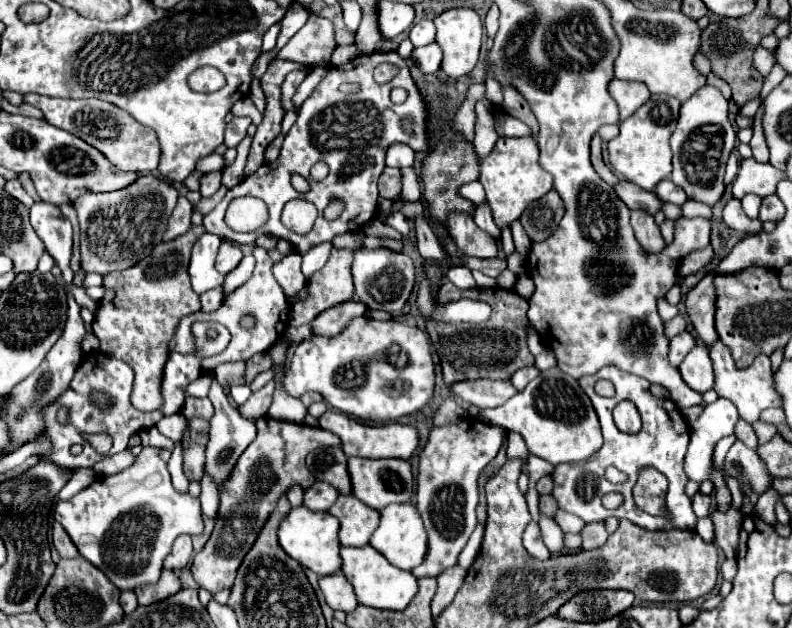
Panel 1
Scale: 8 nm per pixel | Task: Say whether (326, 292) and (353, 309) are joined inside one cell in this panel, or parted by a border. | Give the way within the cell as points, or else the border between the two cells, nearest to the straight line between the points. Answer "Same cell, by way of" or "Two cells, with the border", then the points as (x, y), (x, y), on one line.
Two cells, with the border (311, 324), (322, 311), (352, 300)

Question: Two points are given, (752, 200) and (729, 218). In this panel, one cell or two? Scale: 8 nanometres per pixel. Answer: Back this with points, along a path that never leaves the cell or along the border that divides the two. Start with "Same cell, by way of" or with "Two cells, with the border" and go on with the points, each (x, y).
Two cells, with the border (741, 200), (742, 207), (744, 208), (746, 215), (750, 217), (750, 219), (759, 219)

